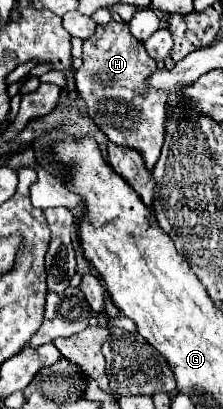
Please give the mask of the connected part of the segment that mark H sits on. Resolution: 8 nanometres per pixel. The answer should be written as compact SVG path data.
M125 22L99 24L97 32L83 42L83 66L75 70L75 86L87 104L89 118L119 146L133 146L143 152L145 164L155 166L163 134L165 134L165 104L167 94L147 90L145 80L157 68L143 44L131 36Z

